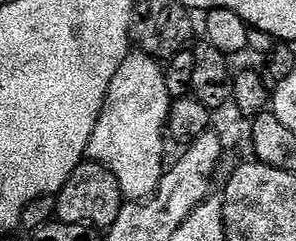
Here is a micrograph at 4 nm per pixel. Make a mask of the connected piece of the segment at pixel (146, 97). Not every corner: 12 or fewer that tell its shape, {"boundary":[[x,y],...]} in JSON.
{"boundary":[[137,50],[108,86],[86,156],[127,201],[164,173],[172,99]]}

